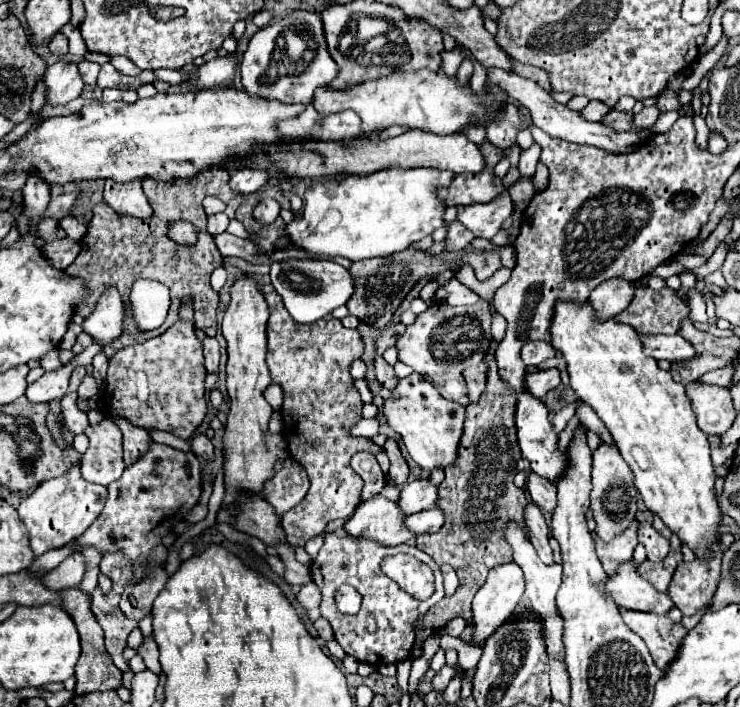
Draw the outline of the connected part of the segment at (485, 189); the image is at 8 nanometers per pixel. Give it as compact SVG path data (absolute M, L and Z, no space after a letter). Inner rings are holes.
M490 140L478 146L484 154L484 170L482 172L462 172L454 174L448 186L438 186L438 196L446 206L458 204L478 204L478 202L492 202L500 196L506 188L500 176L494 174L494 166L498 164L502 150L496 148Z

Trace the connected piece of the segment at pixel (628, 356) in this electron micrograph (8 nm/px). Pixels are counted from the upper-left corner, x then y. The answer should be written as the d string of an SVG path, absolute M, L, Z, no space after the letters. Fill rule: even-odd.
M556 300L554 316L550 320L552 346L562 352L568 372L570 386L582 402L594 408L600 420L606 424L608 432L618 444L618 450L634 474L634 486L642 494L644 504L658 514L664 524L678 534L682 542L694 548L698 558L710 556L708 546L716 540L720 524L720 508L716 502L714 490L714 468L710 460L706 434L698 428L696 416L692 414L684 386L672 380L672 374L658 368L658 362L644 354L644 344L636 328L608 318L600 322L590 300Z

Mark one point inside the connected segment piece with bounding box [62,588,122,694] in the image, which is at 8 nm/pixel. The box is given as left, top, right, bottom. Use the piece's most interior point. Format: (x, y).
(95, 670)

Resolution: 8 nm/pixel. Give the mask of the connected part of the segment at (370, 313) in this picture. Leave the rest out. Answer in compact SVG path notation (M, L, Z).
M408 248L384 258L370 258L364 262L354 262L350 272L356 278L356 294L350 298L348 302L348 310L350 314L358 316L362 322L366 324L374 324L378 328L384 328L390 324L392 314L396 312L400 300L408 294L408 290L424 276L424 274L438 274L438 278L450 280L454 270L458 268L452 264L446 264L434 256L430 256L428 252L416 250L416 248Z

